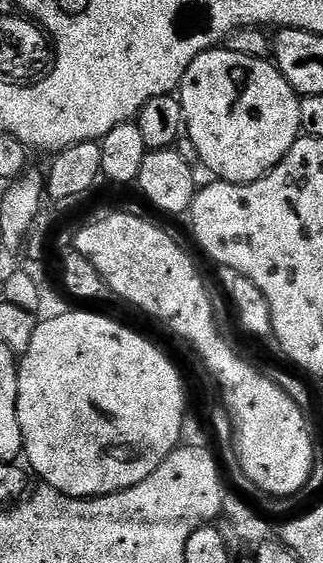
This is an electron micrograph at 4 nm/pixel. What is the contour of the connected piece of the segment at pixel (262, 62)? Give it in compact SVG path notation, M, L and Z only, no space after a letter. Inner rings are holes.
M225 49L206 51L188 65L188 73L182 78L180 98L186 118L184 131L192 145L196 145L196 153L200 153L201 166L207 167L214 174L211 176L223 183L255 183L263 179L302 135L300 96L277 66L265 59L244 57L244 53Z

